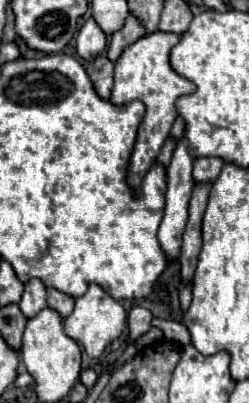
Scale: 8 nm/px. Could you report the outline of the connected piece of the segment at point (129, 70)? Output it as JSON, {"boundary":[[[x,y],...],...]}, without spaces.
{"boundary":[[[154,30],[152,34],[146,34],[142,38],[138,38],[136,42],[128,44],[120,58],[116,60],[116,74],[114,74],[114,88],[112,88],[112,96],[110,102],[112,104],[128,104],[132,100],[142,100],[146,104],[146,116],[138,128],[138,138],[136,138],[136,146],[134,146],[134,154],[130,158],[130,172],[128,172],[128,182],[138,188],[142,176],[146,174],[146,170],[152,166],[152,162],[156,160],[164,140],[170,134],[172,122],[178,116],[176,110],[176,100],[182,94],[190,94],[194,92],[194,84],[182,76],[178,76],[168,62],[168,54],[172,50],[174,44],[178,44],[180,36],[174,36],[174,32],[160,32]]]}

